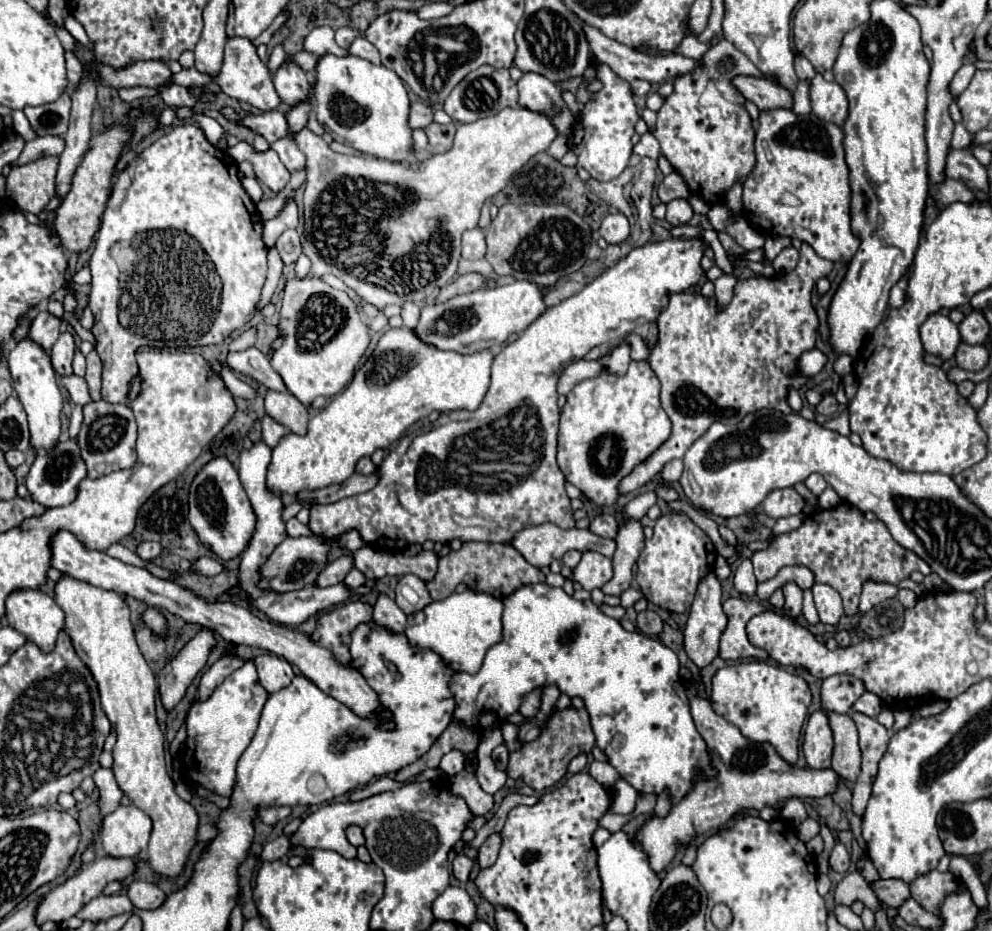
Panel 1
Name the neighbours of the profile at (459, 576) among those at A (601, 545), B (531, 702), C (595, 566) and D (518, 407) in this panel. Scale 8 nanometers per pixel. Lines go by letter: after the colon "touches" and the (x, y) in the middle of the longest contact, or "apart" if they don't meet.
A: touches (523, 556)
B: apart
C: apart
D: touches (487, 541)

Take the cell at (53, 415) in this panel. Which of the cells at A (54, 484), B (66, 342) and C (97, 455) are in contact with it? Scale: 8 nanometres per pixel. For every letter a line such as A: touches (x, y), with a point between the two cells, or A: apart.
A: touches (48, 450)
B: touches (51, 364)
C: apart

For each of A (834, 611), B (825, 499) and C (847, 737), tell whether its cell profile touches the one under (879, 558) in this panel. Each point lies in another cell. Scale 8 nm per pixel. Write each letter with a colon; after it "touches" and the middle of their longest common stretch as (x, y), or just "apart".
A: touches (837, 592)
B: touches (829, 508)
C: apart

